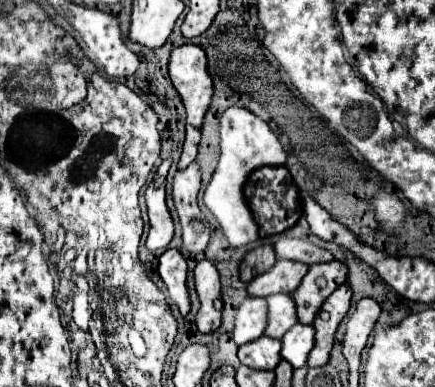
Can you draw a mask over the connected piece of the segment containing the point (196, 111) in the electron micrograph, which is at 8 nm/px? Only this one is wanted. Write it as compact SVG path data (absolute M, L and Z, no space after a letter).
M180 45L172 51L170 55L170 79L176 87L176 91L180 93L184 107L186 107L186 141L184 141L184 151L178 163L178 169L186 169L198 155L198 143L200 143L200 127L202 127L202 119L204 113L208 111L210 103L212 103L212 95L214 95L214 85L212 85L212 77L208 73L208 65L206 65L206 53L202 47L198 45Z

